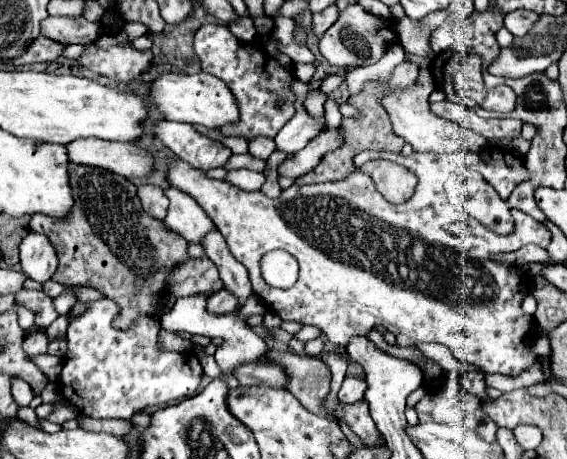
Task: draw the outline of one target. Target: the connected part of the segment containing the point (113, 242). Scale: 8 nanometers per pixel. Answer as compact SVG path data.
M74 163L68 165L68 173L70 173L72 195L74 195L74 207L72 207L70 215L66 215L66 219L50 219L48 215L34 215L32 221L30 221L30 229L48 235L52 247L56 249L56 255L58 255L58 269L56 269L56 273L52 275L52 279L58 281L58 283L64 283L64 285L88 285L88 287L92 287L92 289L98 289L104 297L112 299L112 301L120 307L120 313L116 315L116 319L114 319L112 325L114 325L116 329L122 329L122 331L124 331L124 329L128 329L138 317L148 317L148 315L152 315L156 309L162 307L162 301L170 295L168 289L166 289L170 273L174 271L174 267L178 267L180 263L184 263L186 259L190 259L190 255L188 255L188 243L186 243L186 239L182 239L180 235L176 235L174 231L170 231L168 227L164 227L162 221L158 221L156 217L150 217L146 211L140 211L142 207L140 207L140 199L136 197L136 187L134 187L126 177L114 175L112 171L100 171L98 167L84 167L84 165L74 165Z

